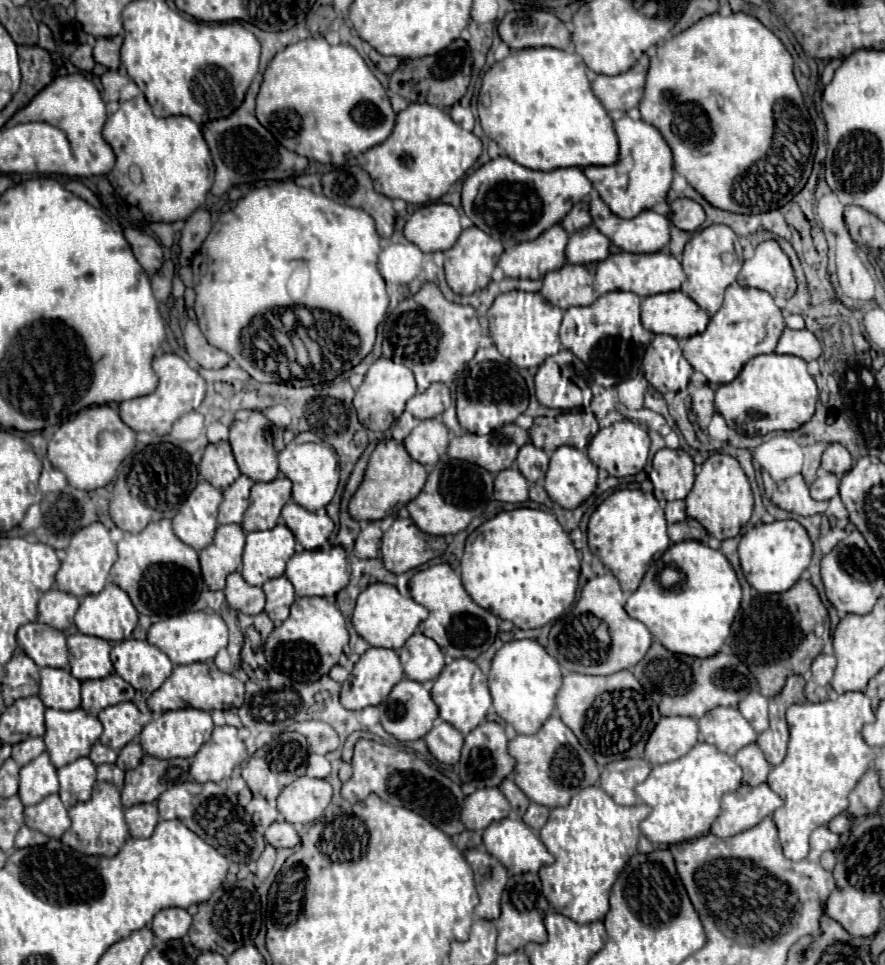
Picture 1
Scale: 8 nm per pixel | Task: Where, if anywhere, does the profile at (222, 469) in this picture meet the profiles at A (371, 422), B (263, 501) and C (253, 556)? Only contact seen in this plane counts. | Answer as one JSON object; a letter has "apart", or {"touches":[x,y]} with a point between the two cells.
{"A":"apart","B":"apart","C":"apart"}

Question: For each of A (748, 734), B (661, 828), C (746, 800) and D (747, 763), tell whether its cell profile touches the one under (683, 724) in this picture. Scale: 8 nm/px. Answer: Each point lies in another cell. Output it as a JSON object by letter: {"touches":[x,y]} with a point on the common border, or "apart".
{"A":{"touches":[698,730]},"B":{"touches":[679,757]},"C":"apart","D":"apart"}

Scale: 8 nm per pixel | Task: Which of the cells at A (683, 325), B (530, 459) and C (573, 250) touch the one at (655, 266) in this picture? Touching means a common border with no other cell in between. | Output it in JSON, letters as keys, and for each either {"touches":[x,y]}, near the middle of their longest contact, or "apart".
{"A":{"touches":[661,292]},"B":"apart","C":{"touches":[604,259]}}

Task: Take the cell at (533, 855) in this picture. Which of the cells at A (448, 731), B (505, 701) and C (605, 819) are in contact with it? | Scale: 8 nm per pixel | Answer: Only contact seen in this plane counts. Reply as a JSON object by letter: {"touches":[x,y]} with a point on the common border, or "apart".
{"A":"apart","B":"apart","C":{"touches":[547,851]}}

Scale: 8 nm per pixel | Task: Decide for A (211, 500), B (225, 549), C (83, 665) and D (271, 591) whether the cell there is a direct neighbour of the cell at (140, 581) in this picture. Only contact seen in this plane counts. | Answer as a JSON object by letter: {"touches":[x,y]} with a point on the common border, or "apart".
{"A":{"touches":[183,541]},"B":{"touches":[201,570]},"C":"apart","D":"apart"}

